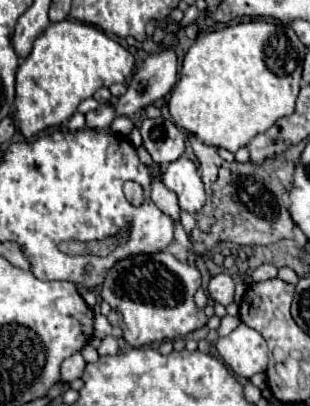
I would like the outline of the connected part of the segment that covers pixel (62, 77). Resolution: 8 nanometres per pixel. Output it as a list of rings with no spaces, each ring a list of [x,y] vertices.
[[[62,20],[50,24],[34,42],[34,48],[28,58],[22,60],[16,72],[16,120],[20,124],[20,132],[30,138],[36,132],[58,126],[66,122],[78,108],[78,104],[86,98],[92,98],[92,94],[102,88],[110,86],[114,82],[124,82],[134,68],[134,56],[122,48],[116,40],[106,36],[102,30],[82,24],[78,20]]]

